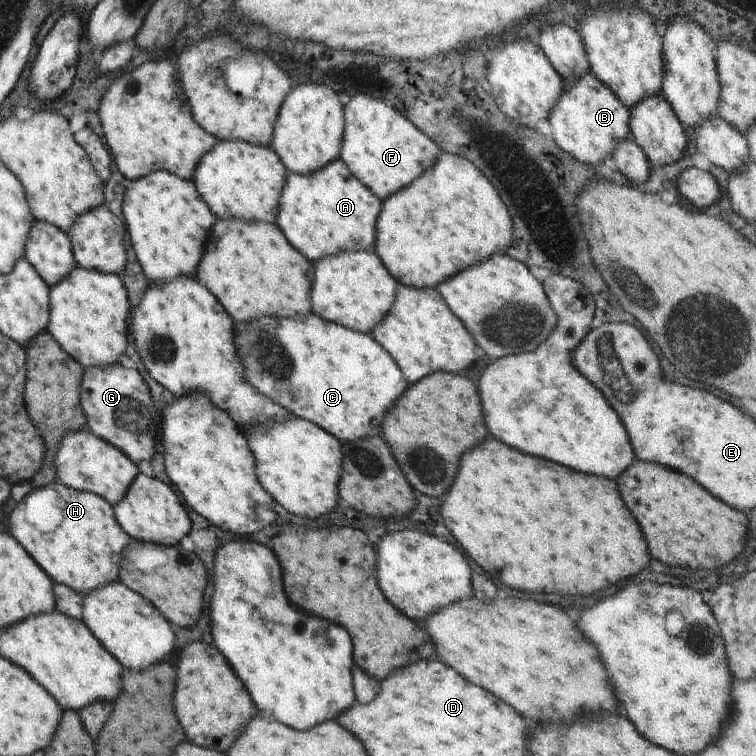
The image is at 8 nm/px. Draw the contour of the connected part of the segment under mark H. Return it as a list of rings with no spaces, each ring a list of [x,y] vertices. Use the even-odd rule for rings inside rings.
[[[60,482],[32,489],[10,514],[11,535],[39,564],[55,584],[66,585],[77,593],[89,592],[117,583],[123,552],[132,538],[116,520],[113,506],[101,496],[71,489]],[[52,504],[52,516],[30,516],[32,508]]]

